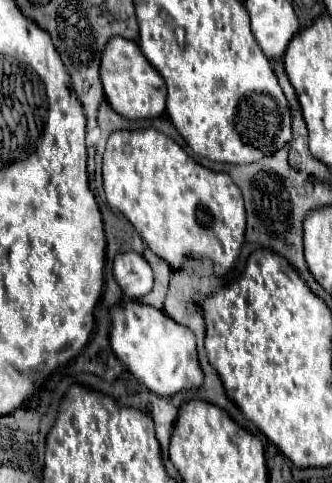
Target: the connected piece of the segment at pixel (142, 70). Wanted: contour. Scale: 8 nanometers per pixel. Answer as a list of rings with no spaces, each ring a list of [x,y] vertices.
[[[112,38],[104,48],[100,62],[100,80],[104,86],[104,96],[108,104],[124,118],[156,118],[164,114],[166,108],[166,90],[164,80],[156,74],[150,62],[140,52],[138,44],[126,38]]]

